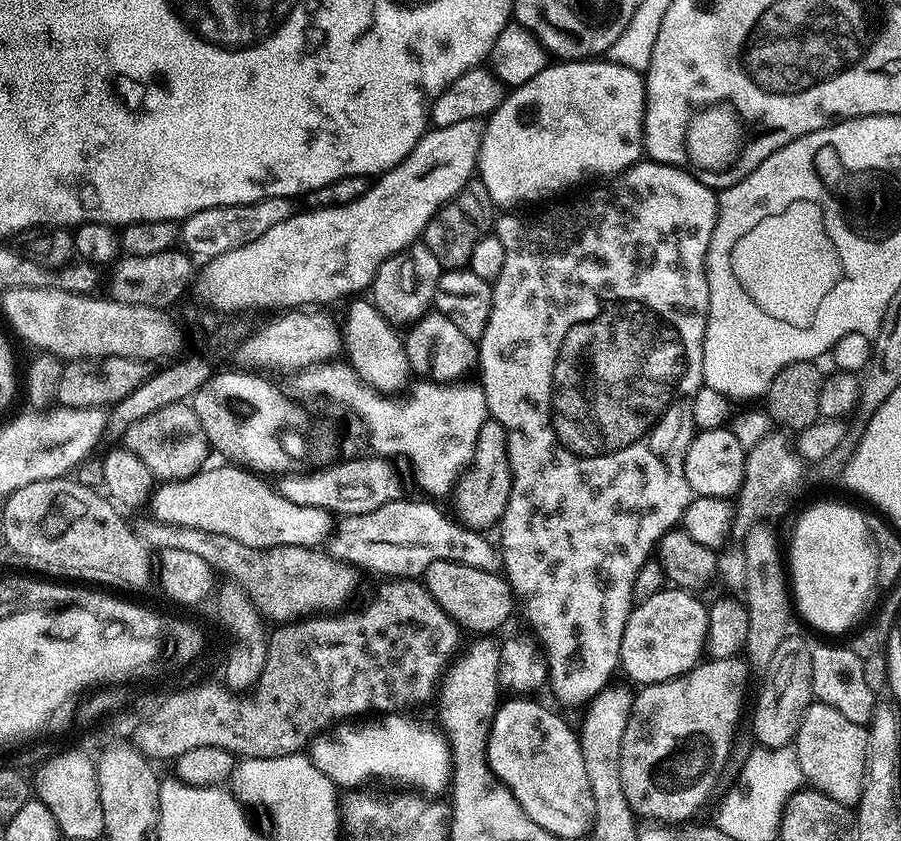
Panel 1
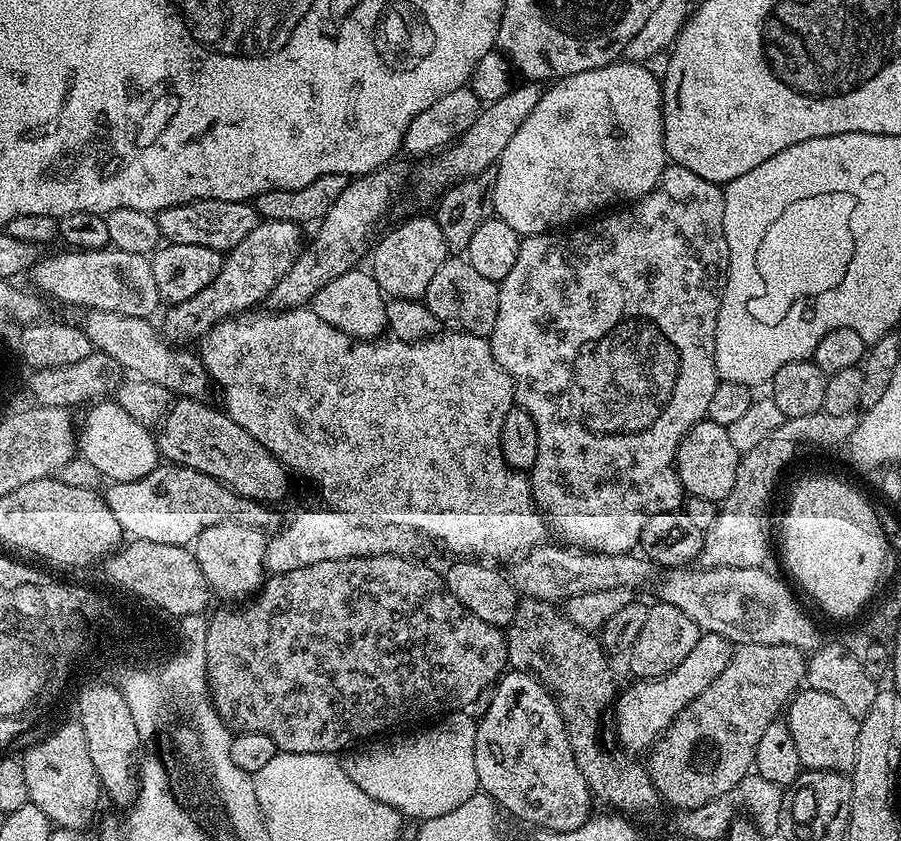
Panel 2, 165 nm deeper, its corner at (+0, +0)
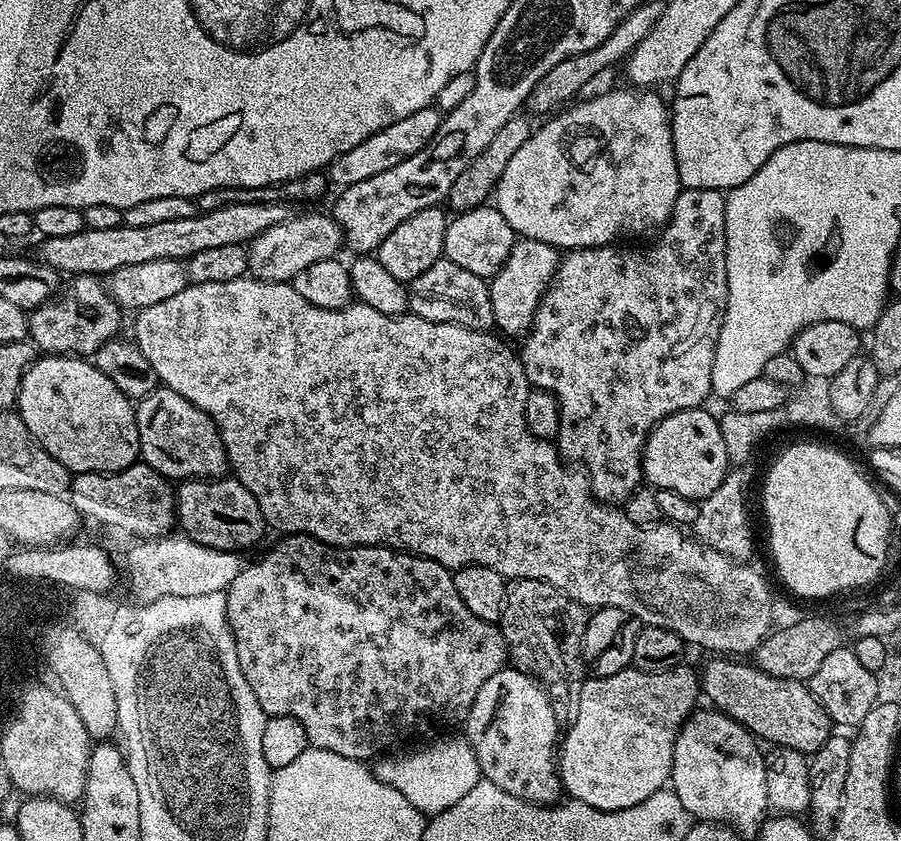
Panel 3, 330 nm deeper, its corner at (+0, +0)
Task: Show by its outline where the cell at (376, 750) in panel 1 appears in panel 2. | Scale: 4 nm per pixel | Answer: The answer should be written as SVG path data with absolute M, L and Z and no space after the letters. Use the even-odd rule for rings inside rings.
M469 711L448 713L433 723L428 730L408 736L401 741L382 743L377 741L375 750L370 748L343 759L342 767L348 777L360 790L365 791L376 801L398 809L403 817L418 818L423 822L430 818L441 817L447 811L466 802L467 798L479 791L477 767L474 761L474 746L477 742L477 719Z

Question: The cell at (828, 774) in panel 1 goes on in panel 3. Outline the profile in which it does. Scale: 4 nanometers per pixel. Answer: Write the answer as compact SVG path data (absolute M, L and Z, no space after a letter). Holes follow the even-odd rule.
M732 658L708 659L712 660L706 661L704 669L698 672L701 693L706 700L708 696L712 703L709 705L715 711L724 712L730 719L737 720L761 741L769 740L769 745L811 754L817 752L833 735L832 720L816 701L807 683L768 676L751 663L735 664Z

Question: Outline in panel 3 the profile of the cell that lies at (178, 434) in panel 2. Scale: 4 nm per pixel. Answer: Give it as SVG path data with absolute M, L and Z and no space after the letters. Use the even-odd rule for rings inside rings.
M158 386L150 394L139 397L136 409L139 459L149 464L159 476L172 482L185 480L219 480L230 472L228 455L216 423L198 406L194 406L182 394Z

